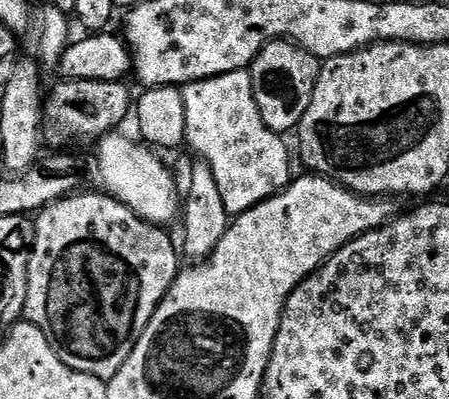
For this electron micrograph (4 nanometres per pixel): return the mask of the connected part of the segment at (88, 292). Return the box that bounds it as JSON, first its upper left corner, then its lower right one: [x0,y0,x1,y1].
[23,192,179,380]

